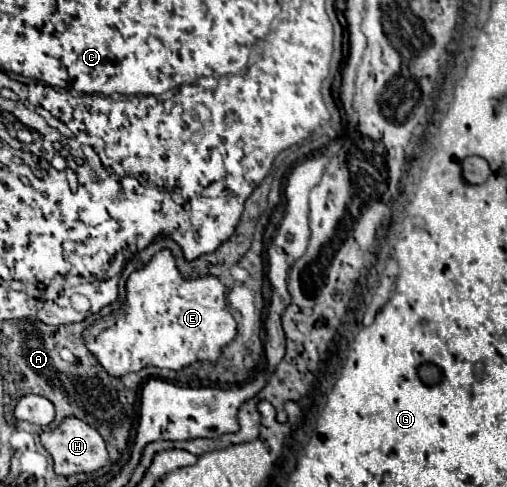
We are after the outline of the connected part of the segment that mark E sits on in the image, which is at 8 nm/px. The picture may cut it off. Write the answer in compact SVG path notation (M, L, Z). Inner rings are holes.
M171 250L157 252L149 260L149 264L131 272L125 288L127 288L125 304L111 316L109 326L101 328L99 322L93 322L81 332L81 338L83 338L85 346L89 348L89 352L95 356L99 366L113 378L123 378L131 372L139 372L149 366L181 370L195 362L213 362L215 364L221 358L223 348L237 334L237 322L231 316L231 312L227 310L225 284L217 276L183 278Z

